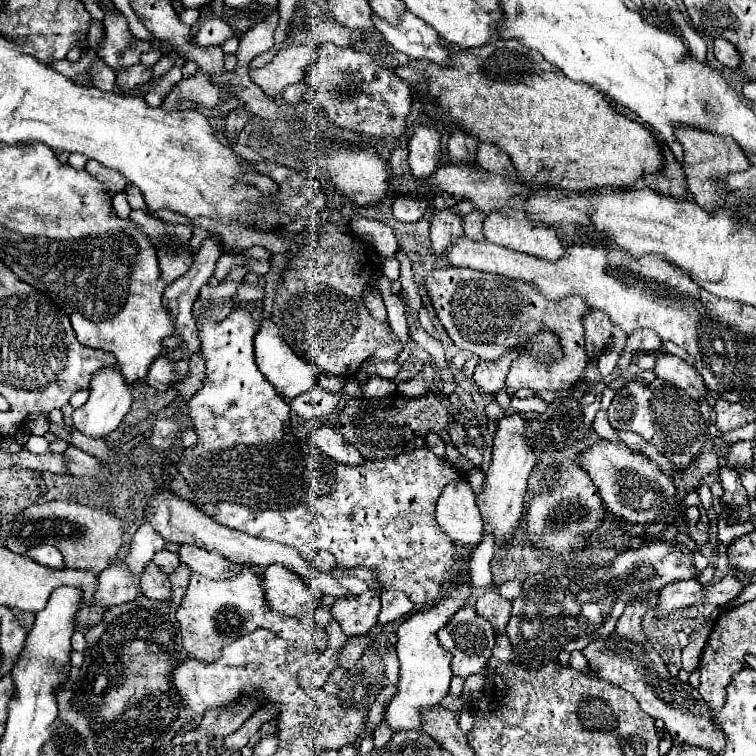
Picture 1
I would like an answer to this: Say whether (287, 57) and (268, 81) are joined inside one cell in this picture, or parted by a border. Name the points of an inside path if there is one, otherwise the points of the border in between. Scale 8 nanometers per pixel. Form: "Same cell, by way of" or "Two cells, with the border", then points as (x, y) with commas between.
Same cell, by way of (274, 67)

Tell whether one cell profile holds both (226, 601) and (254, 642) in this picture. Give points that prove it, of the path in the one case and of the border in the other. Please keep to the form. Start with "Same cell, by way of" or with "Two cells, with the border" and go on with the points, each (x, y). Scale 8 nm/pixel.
Two cells, with the border (219, 660), (224, 646), (233, 642), (236, 638), (245, 636), (260, 628), (271, 630), (278, 636), (294, 638)

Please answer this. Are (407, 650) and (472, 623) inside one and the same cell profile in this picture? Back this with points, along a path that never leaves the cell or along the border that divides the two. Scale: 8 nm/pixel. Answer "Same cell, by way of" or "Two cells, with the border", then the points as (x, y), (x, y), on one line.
Two cells, with the border (453, 676), (451, 669), (452, 653), (440, 644), (437, 633), (441, 629), (448, 627), (454, 614), (466, 605)

